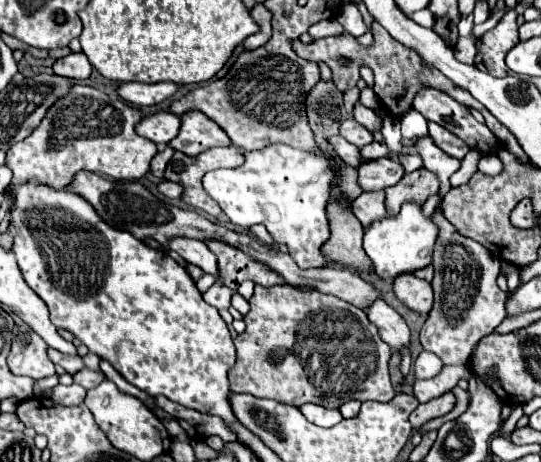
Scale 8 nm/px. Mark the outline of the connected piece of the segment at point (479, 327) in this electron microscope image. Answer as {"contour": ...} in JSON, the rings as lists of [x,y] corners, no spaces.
{"contour":[[[442,203],[436,207],[432,221],[438,227],[438,239],[432,253],[434,305],[420,331],[420,343],[424,351],[438,355],[444,365],[466,365],[478,341],[490,335],[506,317],[506,293],[496,285],[500,261],[478,241],[458,233],[444,217]]]}

